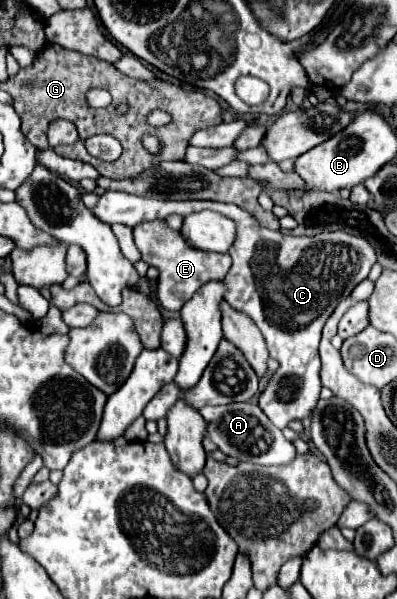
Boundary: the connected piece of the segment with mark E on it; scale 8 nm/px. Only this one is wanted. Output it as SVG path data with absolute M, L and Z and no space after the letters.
M165 219L139 223L137 227L133 227L133 237L135 237L137 249L141 251L141 259L147 265L153 265L159 269L157 303L161 309L167 309L167 311L181 311L185 301L189 301L189 297L193 297L193 293L201 285L213 279L223 279L231 269L231 257L227 253L221 255L221 253L201 251L201 249L187 245L181 231L169 229Z

